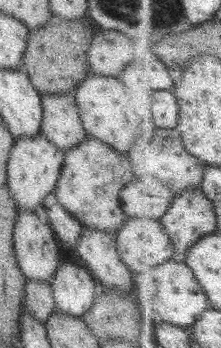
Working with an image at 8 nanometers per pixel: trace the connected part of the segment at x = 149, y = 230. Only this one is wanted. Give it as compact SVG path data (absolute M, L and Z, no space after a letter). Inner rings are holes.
M128 218L115 235L120 261L130 271L151 271L177 258L175 244L160 219Z

